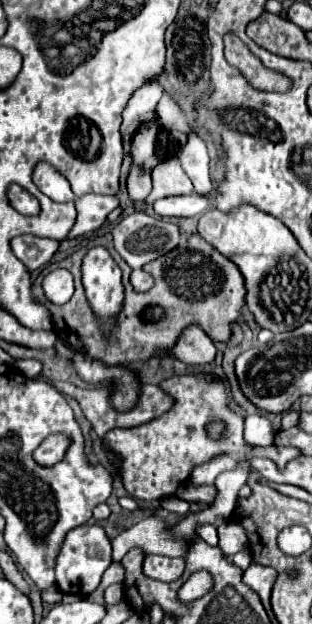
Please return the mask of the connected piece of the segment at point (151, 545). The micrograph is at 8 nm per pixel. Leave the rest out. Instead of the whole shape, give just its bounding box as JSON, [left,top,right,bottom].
[111,515,185,561]

